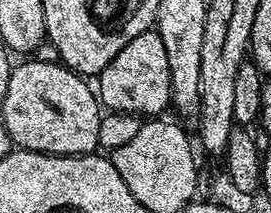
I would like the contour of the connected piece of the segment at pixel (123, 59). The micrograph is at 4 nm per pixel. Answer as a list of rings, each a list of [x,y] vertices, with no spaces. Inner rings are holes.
[[[148,31],[129,39],[121,51],[117,51],[113,63],[97,75],[97,96],[104,110],[112,113],[134,113],[151,119],[163,115],[171,105],[171,76],[169,58],[165,55],[165,43],[161,43],[158,31]]]

